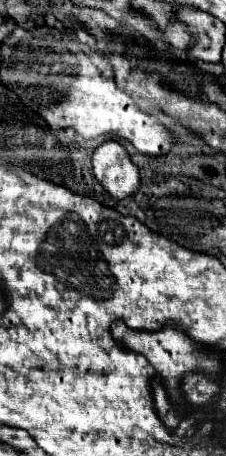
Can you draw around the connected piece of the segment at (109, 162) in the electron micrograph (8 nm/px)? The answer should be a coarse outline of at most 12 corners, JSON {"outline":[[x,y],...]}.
{"outline":[[101,143],[91,163],[113,199],[139,189],[139,169],[119,143]]}

